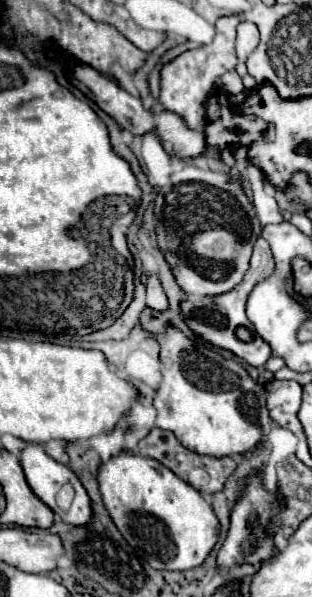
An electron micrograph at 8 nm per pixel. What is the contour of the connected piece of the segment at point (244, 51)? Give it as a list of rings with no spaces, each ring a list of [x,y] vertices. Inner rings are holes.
[[[242,21],[237,27],[236,55],[238,63],[236,71],[244,77],[246,75],[246,59],[258,45],[258,27],[254,23]]]

